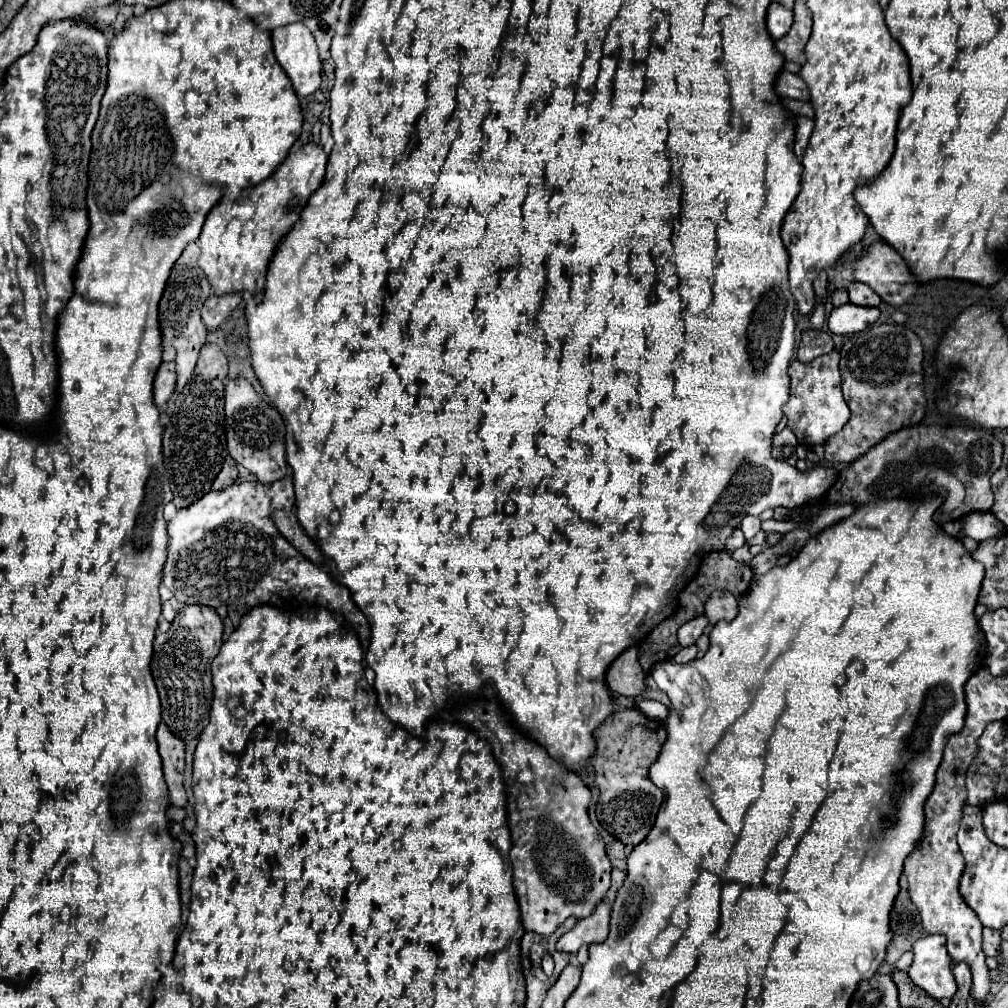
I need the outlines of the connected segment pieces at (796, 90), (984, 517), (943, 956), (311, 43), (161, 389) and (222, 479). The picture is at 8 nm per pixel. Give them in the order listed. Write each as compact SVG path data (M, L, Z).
M781 72L775 84L775 90L785 96L785 98L795 98L795 100L809 100L809 92L807 86L803 84L803 80L797 74L789 74L789 72Z
M973 512L965 516L963 528L965 528L965 534L977 542L1007 534L1007 528L1003 528L1003 524L999 524L999 520L995 520L991 512Z
M939 934L917 940L913 946L913 966L907 970L909 978L937 1000L955 996L957 988L945 944L947 938Z
M299 22L273 30L275 56L293 82L297 96L309 96L321 86L321 60L315 38Z
M163 362L157 376L155 376L155 384L153 384L153 392L155 392L155 404L159 410L167 408L167 400L173 396L175 392L175 384L177 384L177 372L175 372L175 364L173 362Z
M227 456L219 476L213 482L213 490L223 490L223 488L231 486L235 480L237 480L237 464L235 464L235 460L231 456Z

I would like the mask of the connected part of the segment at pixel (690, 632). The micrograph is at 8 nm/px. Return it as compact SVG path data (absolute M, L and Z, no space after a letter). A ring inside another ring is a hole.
M697 616L689 622L685 622L679 632L677 632L677 640L681 646L691 646L695 644L695 640L703 634L703 628L707 626L707 618L705 616Z

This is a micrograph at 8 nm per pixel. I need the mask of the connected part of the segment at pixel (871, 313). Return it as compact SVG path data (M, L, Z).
M851 302L835 308L827 320L831 334L853 334L865 330L879 318L879 308L863 308Z

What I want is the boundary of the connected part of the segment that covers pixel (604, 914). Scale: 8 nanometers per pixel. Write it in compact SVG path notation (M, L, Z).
M601 902L599 908L591 916L579 920L573 930L569 930L567 934L563 934L559 938L557 950L575 954L579 950L579 946L583 946L583 944L603 942L609 934L609 912L611 912L611 908Z

